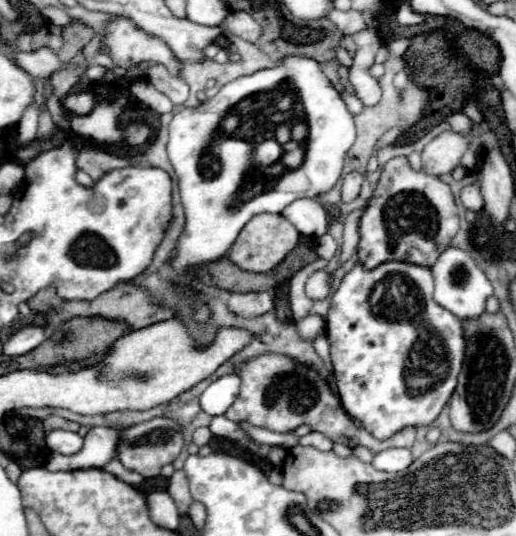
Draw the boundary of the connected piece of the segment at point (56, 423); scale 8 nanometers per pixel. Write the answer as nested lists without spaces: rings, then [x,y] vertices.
[[[52,415],[52,417],[48,417],[48,419],[44,421],[44,431],[46,431],[46,433],[50,433],[50,431],[54,431],[54,429],[78,431],[78,429],[80,429],[80,425],[78,425],[78,423],[72,423],[72,421],[66,421],[66,419],[62,419],[62,417]]]

